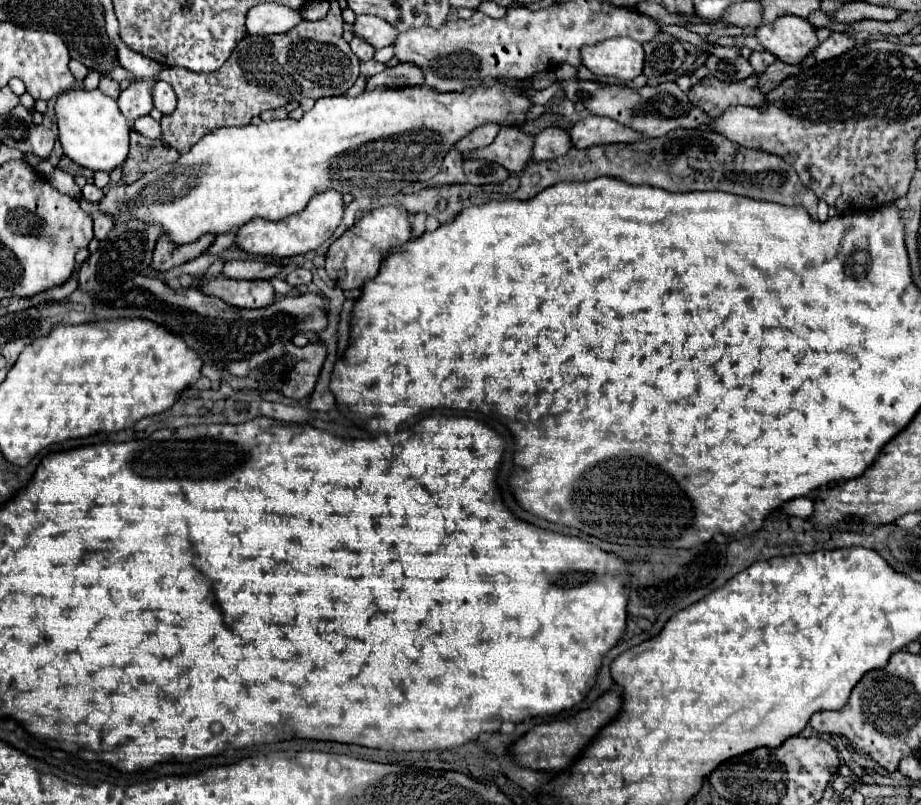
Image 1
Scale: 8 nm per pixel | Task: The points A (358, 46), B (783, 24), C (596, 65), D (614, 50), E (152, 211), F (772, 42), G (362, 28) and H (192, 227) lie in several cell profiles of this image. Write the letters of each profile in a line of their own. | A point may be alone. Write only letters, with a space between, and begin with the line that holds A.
A
B F
C D
E H
G

